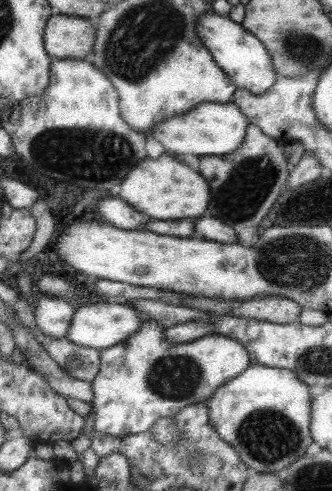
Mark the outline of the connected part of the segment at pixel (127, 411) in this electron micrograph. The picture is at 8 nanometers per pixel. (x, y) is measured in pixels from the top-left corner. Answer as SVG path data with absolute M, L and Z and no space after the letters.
M146 318L137 333L100 351L99 372L90 384L93 387L93 401L90 405L95 414L96 432L111 435L118 441L130 434L144 433L159 419L173 419L183 408L208 401L223 383L235 379L251 364L248 351L236 339L209 333L195 341L171 345L164 329L164 325L158 321Z

